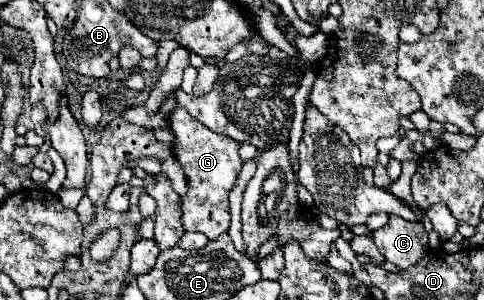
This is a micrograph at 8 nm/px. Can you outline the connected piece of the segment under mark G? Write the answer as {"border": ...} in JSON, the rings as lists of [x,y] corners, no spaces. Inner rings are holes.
{"border":[[[174,108],[170,114],[170,130],[174,132],[172,152],[180,162],[188,190],[180,200],[182,208],[182,226],[184,230],[198,230],[208,236],[208,240],[216,240],[222,232],[228,230],[230,224],[230,208],[228,194],[236,182],[236,176],[242,168],[242,160],[238,156],[240,144],[228,136],[218,132],[210,132],[204,124],[196,122],[184,108]]]}

